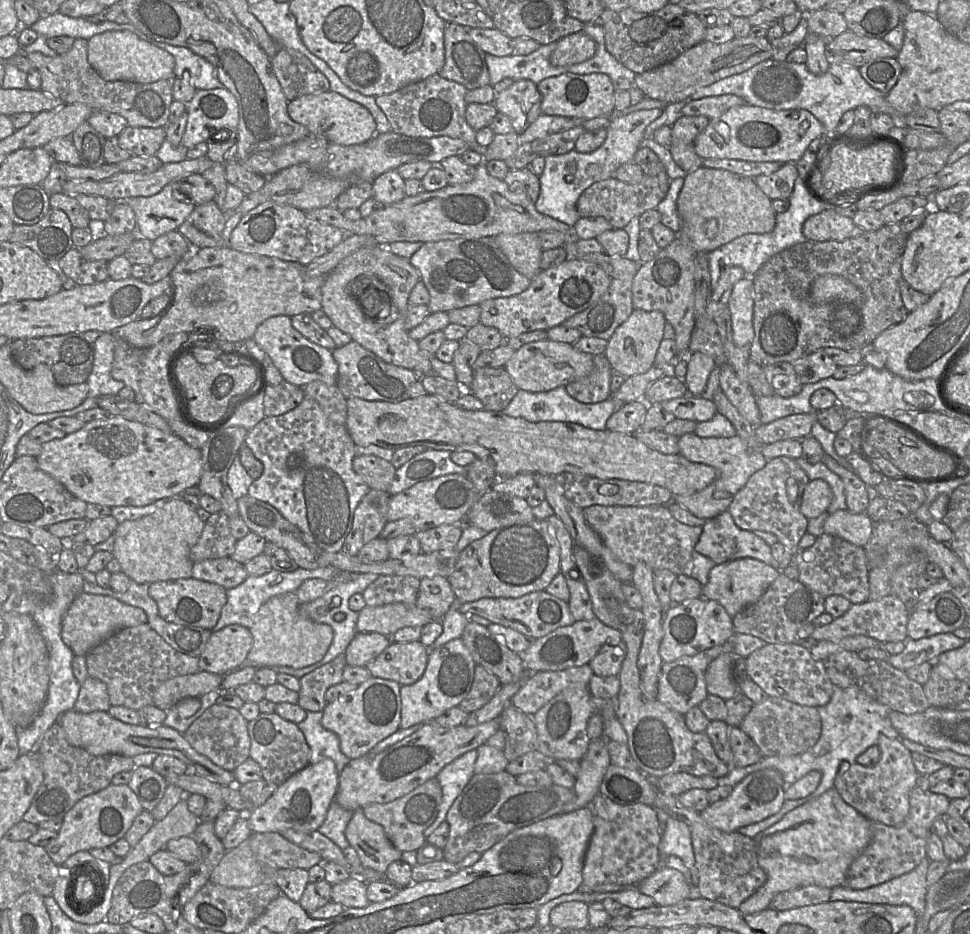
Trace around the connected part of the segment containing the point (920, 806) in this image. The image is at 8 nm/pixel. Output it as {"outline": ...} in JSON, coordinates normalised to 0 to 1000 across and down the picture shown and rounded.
{"outline":[[[954,831],[938,848],[937,870],[930,882],[915,884],[898,879],[898,899],[889,913],[877,924],[868,949],[890,953],[914,944],[938,934],[956,918],[956,898],[961,891],[964,877],[975,873],[979,855],[960,848],[954,840]]]}

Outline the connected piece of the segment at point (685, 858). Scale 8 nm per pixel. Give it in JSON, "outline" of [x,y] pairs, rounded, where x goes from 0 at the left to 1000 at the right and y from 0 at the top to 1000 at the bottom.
{"outline":[[[694,875],[688,877],[685,891],[681,894],[679,911],[689,916],[700,918],[711,931],[713,946],[719,949],[721,937],[713,907],[712,891],[705,880]]]}

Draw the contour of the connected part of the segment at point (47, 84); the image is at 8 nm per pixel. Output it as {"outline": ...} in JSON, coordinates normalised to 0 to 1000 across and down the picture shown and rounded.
{"outline":[[[78,41],[74,51],[56,61],[41,56],[27,58],[28,63],[42,81],[41,96],[67,111],[86,110],[96,119],[109,119],[128,125],[132,135],[170,137],[174,132],[175,112],[179,108],[177,94],[179,84],[165,85],[146,90],[132,87],[109,87],[94,72],[90,63],[91,43]]]}

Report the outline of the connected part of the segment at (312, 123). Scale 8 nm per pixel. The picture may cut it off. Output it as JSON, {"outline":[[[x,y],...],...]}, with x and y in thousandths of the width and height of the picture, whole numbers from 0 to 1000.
{"outline":[[[341,96],[299,107],[296,120],[302,130],[316,136],[320,143],[332,146],[344,154],[357,156],[372,154],[389,143],[388,130],[378,116]]]}

